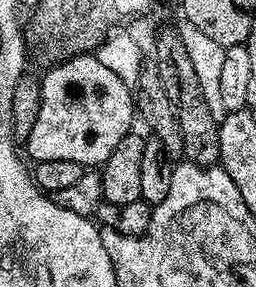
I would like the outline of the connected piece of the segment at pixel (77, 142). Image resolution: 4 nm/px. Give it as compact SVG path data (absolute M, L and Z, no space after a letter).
M94 54L72 56L53 63L40 80L38 118L30 130L26 147L33 161L66 158L85 166L103 166L114 154L114 146L133 131L134 92L114 70L98 62Z

